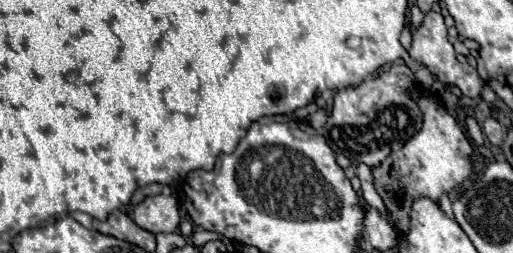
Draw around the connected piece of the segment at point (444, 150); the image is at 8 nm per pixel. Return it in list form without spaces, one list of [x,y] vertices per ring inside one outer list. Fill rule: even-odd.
[[[414,92],[412,98],[416,98],[416,102],[420,104],[420,110],[424,112],[422,130],[416,136],[412,136],[412,140],[408,140],[402,146],[402,150],[392,152],[382,162],[382,166],[372,170],[376,190],[388,208],[390,224],[398,224],[400,236],[404,236],[410,226],[410,216],[408,216],[410,206],[406,206],[400,200],[400,196],[406,196],[410,202],[420,196],[428,196],[434,202],[438,202],[442,192],[450,192],[462,182],[466,182],[474,166],[472,144],[462,132],[462,128],[456,124],[456,120],[444,110],[444,106],[440,106],[434,100],[428,100],[422,92]]]

